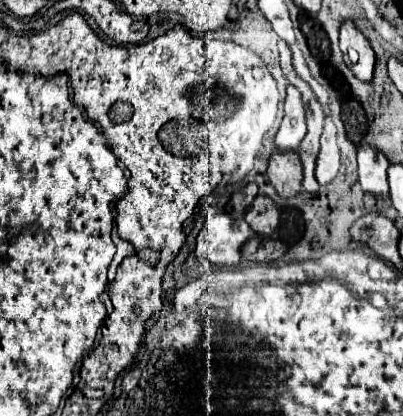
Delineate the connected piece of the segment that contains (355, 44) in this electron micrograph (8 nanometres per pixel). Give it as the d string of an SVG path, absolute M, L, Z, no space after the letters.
M346 20L340 26L340 48L346 56L348 66L354 72L354 76L364 82L370 82L372 72L374 72L374 62L376 62L374 50L370 46L370 42L366 40L366 36L350 20Z

